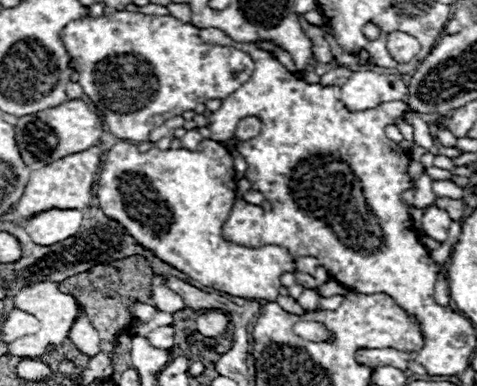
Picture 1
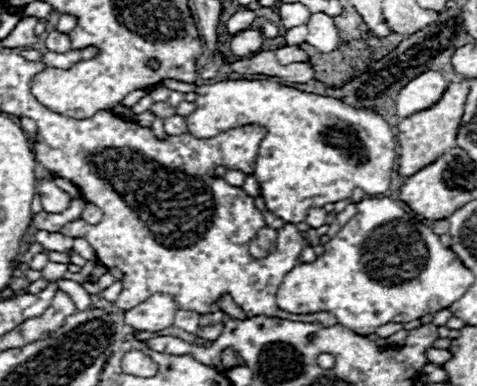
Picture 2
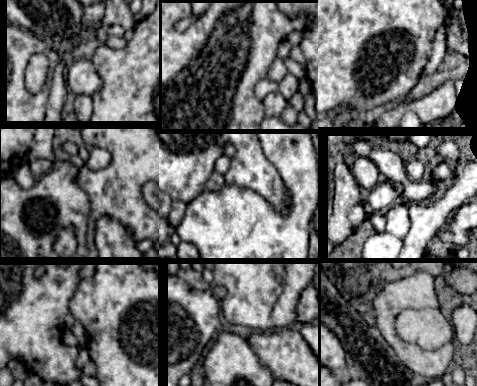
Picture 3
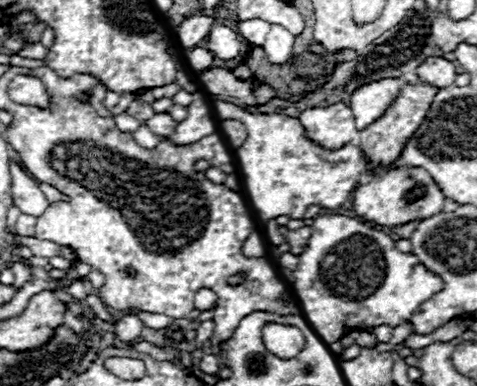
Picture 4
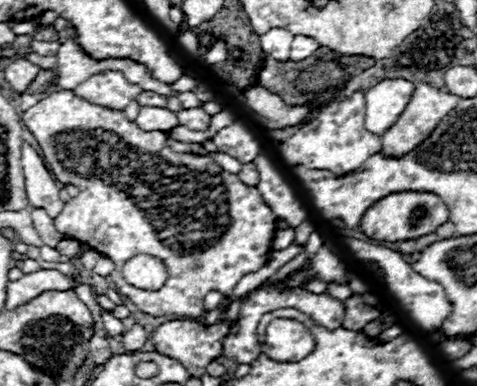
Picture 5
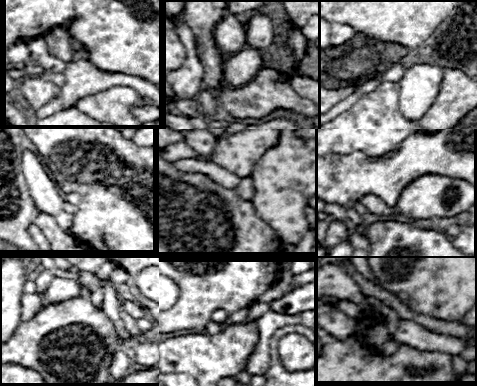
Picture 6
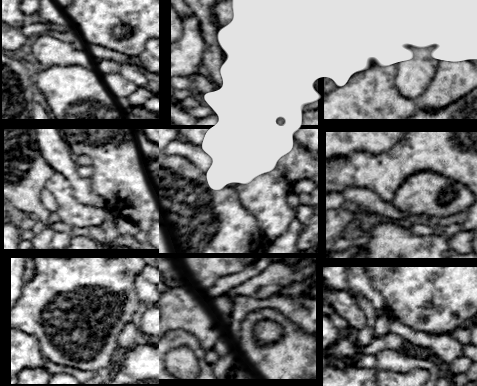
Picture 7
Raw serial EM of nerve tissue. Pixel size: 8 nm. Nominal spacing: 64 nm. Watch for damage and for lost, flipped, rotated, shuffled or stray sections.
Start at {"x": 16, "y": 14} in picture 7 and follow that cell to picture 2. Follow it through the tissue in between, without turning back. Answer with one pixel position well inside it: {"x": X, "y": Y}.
{"x": 129, "y": 9}

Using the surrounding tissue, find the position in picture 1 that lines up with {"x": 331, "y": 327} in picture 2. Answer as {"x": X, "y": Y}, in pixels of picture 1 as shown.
{"x": 204, "y": 28}

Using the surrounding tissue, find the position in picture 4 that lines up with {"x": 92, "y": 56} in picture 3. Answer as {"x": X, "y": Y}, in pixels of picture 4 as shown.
{"x": 108, "y": 311}

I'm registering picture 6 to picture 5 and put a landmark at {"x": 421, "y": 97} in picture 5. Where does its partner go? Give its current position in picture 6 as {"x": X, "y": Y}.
{"x": 452, "y": 89}

